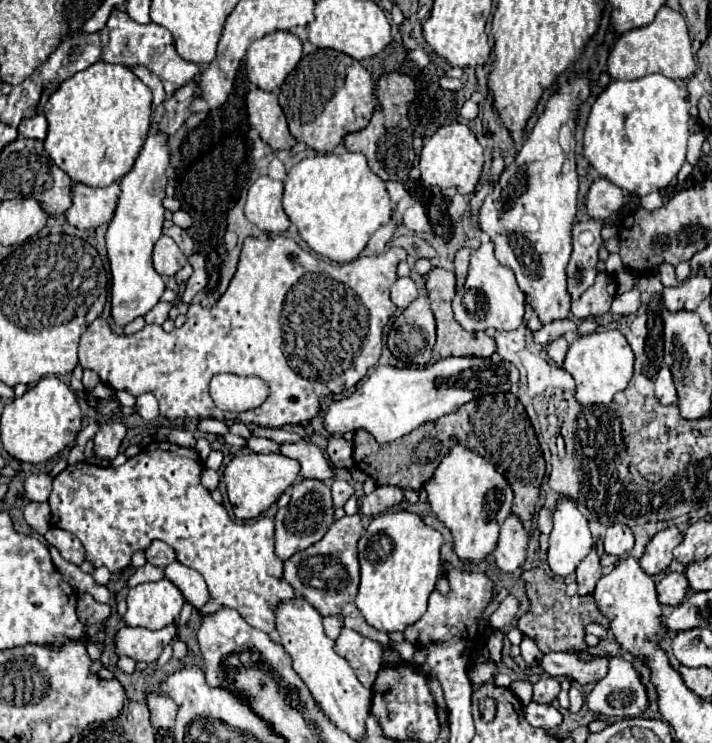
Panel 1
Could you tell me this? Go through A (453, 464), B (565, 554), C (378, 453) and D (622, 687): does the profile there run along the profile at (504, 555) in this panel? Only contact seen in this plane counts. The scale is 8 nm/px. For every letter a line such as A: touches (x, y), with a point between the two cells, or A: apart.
A: touches (498, 533)
B: apart
C: touches (520, 521)
D: apart

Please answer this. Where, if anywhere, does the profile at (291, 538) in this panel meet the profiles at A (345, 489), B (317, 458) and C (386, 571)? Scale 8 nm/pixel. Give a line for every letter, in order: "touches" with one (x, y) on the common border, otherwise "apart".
A: touches (331, 495)
B: touches (315, 478)
C: apart

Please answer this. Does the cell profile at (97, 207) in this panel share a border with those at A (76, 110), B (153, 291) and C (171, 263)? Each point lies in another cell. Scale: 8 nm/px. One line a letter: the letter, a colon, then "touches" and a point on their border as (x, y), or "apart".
A: touches (95, 186)
B: touches (116, 202)
C: apart

